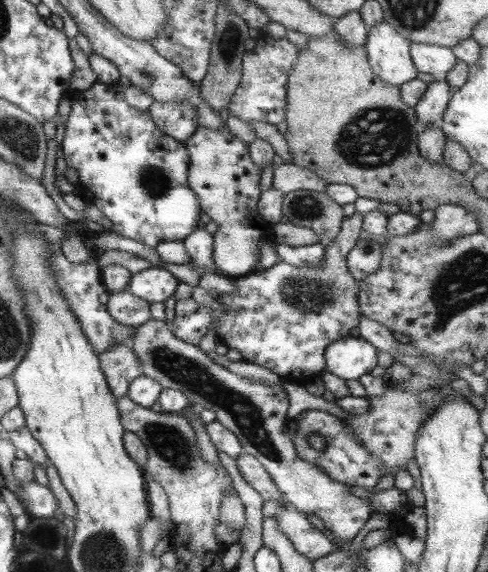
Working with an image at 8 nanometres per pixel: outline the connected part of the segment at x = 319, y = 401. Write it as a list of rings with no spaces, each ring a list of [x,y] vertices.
[[[283,379],[280,384],[286,392],[288,400],[288,410],[286,417],[288,420],[294,420],[300,412],[304,410],[322,410],[340,420],[348,418],[350,415],[338,407],[335,402],[327,402],[322,397],[315,397],[309,394],[305,387],[293,380]]]

